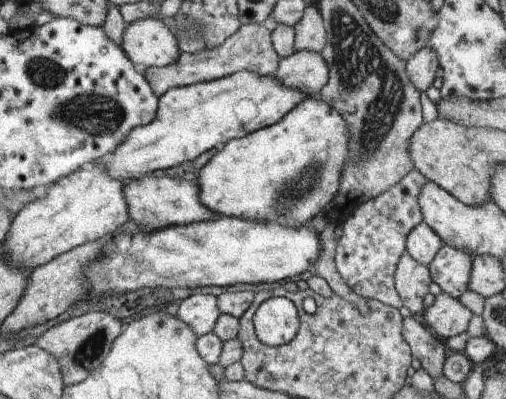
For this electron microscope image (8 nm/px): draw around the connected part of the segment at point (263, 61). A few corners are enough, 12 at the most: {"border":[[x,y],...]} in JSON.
{"border":[[241,25],[214,49],[141,68],[160,97],[233,72],[278,69],[272,33]]}

